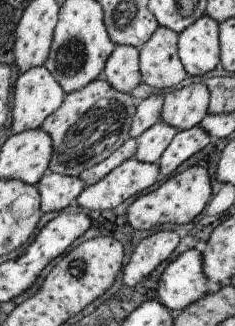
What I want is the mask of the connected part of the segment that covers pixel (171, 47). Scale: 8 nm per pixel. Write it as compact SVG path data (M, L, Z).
M160 25L140 49L140 70L142 82L157 89L185 81L188 73L178 54L178 33Z

